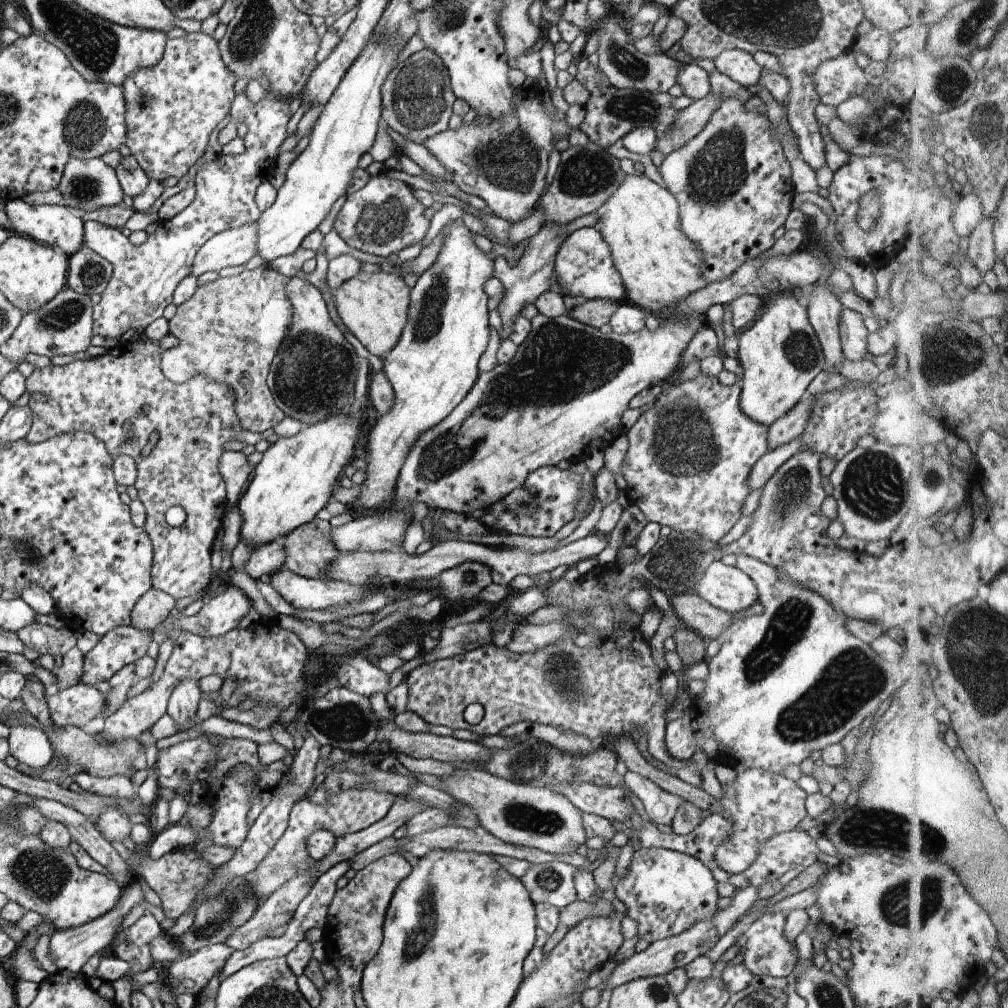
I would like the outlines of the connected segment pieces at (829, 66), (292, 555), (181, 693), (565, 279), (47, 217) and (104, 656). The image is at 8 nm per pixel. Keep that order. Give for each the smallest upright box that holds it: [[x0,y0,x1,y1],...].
[[812,50,869,107],[284,517,347,581],[166,680,202,732],[552,227,626,303],[5,197,84,255],[79,624,154,685]]

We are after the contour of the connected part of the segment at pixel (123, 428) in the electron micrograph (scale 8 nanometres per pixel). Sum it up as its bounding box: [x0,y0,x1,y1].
[25,335,244,600]

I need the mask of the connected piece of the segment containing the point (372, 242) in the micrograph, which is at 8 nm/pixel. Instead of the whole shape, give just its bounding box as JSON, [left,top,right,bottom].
[333,172,430,258]

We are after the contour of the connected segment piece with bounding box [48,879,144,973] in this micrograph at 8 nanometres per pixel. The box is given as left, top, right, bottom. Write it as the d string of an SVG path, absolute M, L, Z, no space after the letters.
M136 879L130 886L124 889L115 907L109 910L104 916L76 928L57 929L49 942L48 952L50 960L56 964L58 970L69 970L70 972L77 973L88 962L90 956L98 954L102 948L111 944L115 934L119 932L118 924L142 900L144 900L144 892L139 881Z

